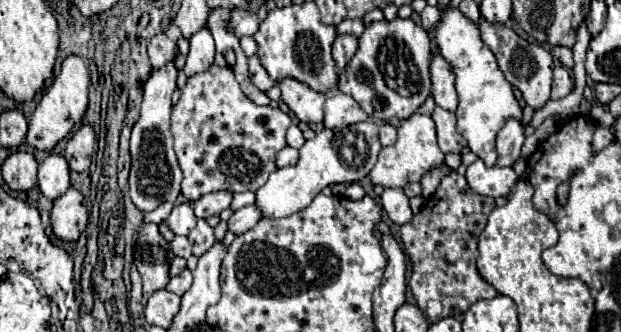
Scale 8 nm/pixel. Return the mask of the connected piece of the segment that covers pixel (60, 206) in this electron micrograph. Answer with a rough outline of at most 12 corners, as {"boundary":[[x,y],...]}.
{"boundary":[[73,186],[53,202],[51,226],[77,240],[87,226],[85,198]]}

